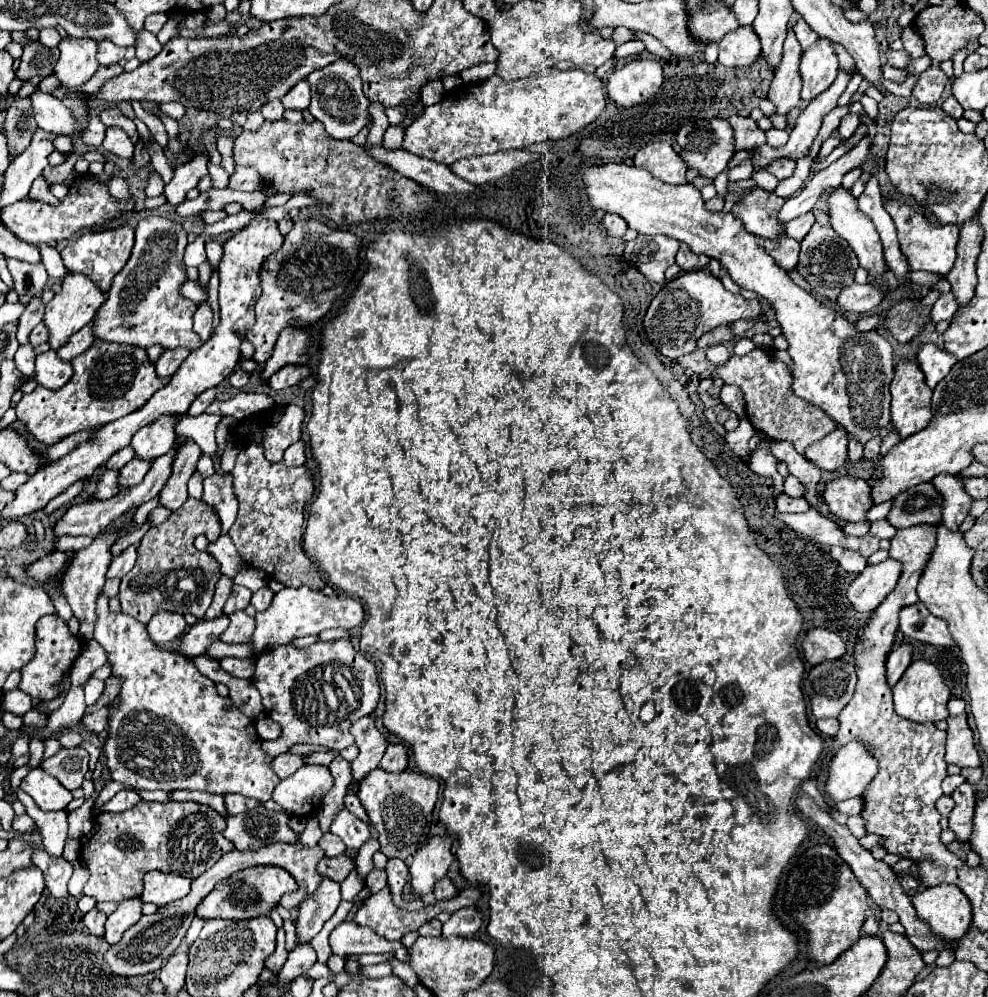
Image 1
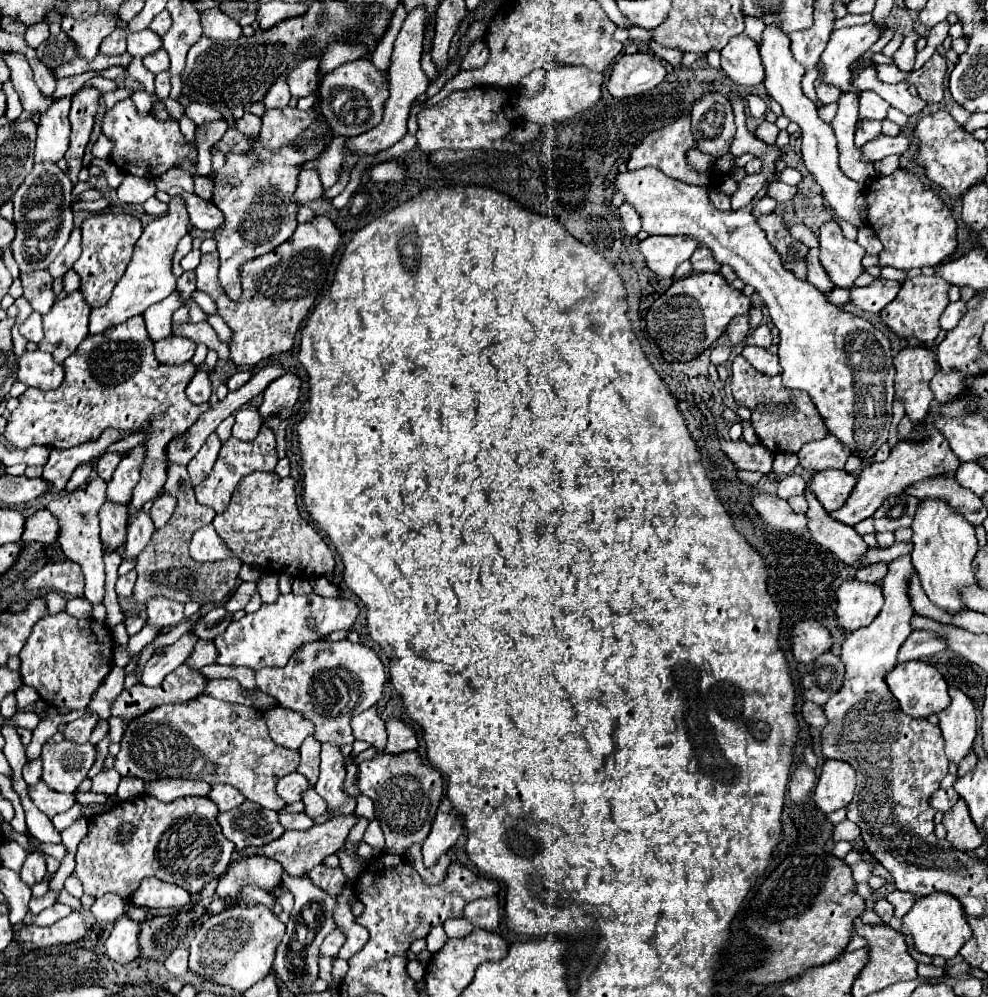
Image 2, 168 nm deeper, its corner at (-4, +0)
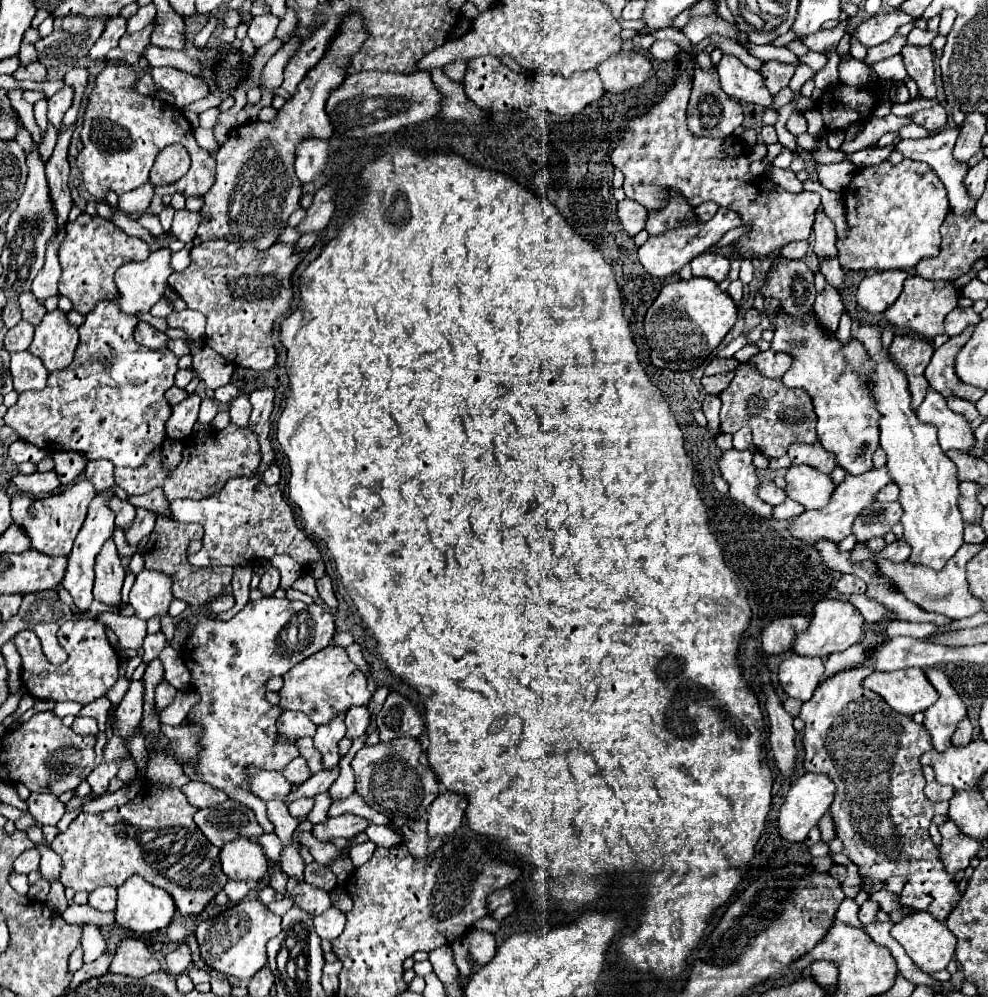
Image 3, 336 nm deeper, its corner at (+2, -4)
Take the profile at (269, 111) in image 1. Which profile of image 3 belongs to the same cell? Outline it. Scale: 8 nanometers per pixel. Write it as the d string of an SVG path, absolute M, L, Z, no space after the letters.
M290 41L286 43L270 61L268 65L264 67L262 71L262 79L260 79L260 85L264 85L266 89L276 89L282 85L282 71L284 71L284 65L288 63L290 55L294 53L294 49L298 47L298 41Z

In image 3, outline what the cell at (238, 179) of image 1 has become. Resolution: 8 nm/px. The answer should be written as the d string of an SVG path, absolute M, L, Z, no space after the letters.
M198 127L198 129L194 129L194 137L196 137L196 141L198 141L198 145L202 147L202 149L206 149L208 153L216 153L216 139L214 139L214 133L212 133L212 129L202 129L202 127Z

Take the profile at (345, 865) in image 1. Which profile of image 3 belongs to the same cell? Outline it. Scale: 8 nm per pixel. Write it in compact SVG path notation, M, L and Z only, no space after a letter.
M298 883L290 891L290 897L292 897L292 903L296 907L300 907L306 913L310 913L312 917L320 915L322 911L326 911L332 905L332 901L330 901L330 897L328 897L326 891L310 887L308 883Z

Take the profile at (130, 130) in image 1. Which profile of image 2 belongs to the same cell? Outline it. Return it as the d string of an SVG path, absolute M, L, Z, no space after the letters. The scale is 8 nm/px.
M130 99L118 101L110 111L104 113L102 133L114 141L110 159L124 173L138 177L158 177L170 167L176 167L182 159L196 161L196 153L180 133L178 121L158 121L150 113L140 115Z

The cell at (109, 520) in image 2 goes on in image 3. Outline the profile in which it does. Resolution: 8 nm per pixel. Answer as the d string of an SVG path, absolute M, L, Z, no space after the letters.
M112 539L106 541L102 551L96 557L96 581L94 581L94 599L108 605L120 607L120 589L124 581L124 567Z

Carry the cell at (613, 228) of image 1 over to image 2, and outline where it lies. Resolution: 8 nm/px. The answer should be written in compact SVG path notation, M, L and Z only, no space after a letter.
M622 203L620 209L618 209L618 213L620 213L620 219L622 219L622 223L624 223L626 233L628 233L630 237L634 237L634 235L640 231L640 217L638 217L638 213L636 213L628 203Z

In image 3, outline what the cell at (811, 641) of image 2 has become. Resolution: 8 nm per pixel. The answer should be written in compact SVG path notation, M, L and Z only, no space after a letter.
M802 615L780 617L762 629L762 649L766 655L786 655L794 643L794 637L802 633L808 619Z

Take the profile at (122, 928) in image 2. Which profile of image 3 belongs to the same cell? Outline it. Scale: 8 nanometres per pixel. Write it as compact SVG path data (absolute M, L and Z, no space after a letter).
M126 939L114 953L114 961L110 965L112 973L128 975L128 977L146 977L160 969L158 959L148 951L148 947L138 939Z

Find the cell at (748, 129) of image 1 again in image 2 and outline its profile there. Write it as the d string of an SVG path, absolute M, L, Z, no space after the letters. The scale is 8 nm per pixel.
M762 121L758 127L756 127L756 137L758 139L762 139L764 143L768 143L768 145L772 145L774 141L776 141L776 137L778 137L778 133L780 133L780 129L774 125L774 123L768 123L768 121Z

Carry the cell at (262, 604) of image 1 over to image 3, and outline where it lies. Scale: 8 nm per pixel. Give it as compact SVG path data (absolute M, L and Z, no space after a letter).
M268 567L266 573L262 575L260 579L260 585L258 589L264 593L264 595L274 595L274 591L280 587L280 573L276 567Z

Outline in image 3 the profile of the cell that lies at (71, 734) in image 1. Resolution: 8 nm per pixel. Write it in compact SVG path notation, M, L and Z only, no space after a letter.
M76 717L72 729L80 735L98 735L98 725L94 717Z

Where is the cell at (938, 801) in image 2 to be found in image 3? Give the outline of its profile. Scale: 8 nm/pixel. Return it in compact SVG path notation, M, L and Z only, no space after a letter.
M932 781L932 783L926 783L924 793L926 793L926 797L930 801L948 801L954 795L954 789L946 787L946 785L938 783L938 781Z

